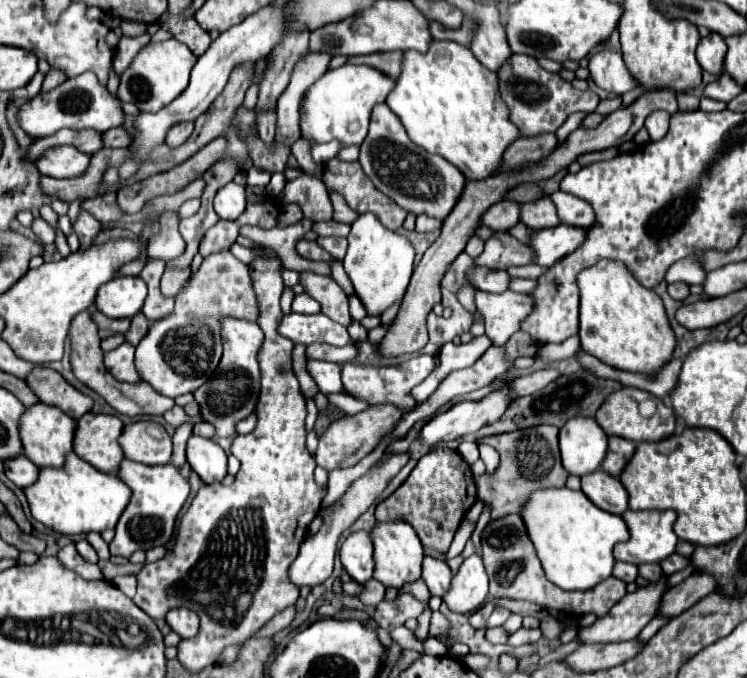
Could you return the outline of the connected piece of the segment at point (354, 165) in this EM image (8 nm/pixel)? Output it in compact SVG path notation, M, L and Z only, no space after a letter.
M331 158L327 164L325 164L325 170L323 170L323 184L327 188L327 192L337 192L345 198L347 206L359 214L365 214L365 212L371 212L375 216L379 216L379 222L385 224L385 228L391 228L391 230L399 230L407 212L401 210L393 200L387 200L385 194L381 194L373 184L371 180L365 176L363 168L359 162L341 162L337 158Z

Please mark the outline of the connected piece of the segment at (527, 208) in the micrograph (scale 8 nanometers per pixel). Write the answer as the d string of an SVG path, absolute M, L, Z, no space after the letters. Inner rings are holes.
M545 196L541 200L521 204L521 222L531 230L539 230L539 228L557 226L561 220L555 212L555 204L551 204L551 198Z

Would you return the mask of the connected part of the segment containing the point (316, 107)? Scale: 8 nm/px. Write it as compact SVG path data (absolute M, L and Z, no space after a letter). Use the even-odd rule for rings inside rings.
M345 64L335 70L327 70L309 90L303 100L301 136L307 140L331 142L341 140L343 146L361 144L369 130L369 118L375 104L385 102L387 94L395 88L395 80L375 72L375 68Z

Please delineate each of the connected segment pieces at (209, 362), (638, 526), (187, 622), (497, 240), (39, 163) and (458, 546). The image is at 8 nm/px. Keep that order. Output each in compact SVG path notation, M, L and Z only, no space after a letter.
M231 252L205 258L189 286L175 296L175 310L163 320L153 322L135 354L135 368L139 368L141 380L169 398L195 392L203 386L221 360L221 314L257 322L257 300L249 270Z
M627 510L621 514L621 518L625 520L627 528L629 528L629 540L615 544L613 548L613 556L615 560L621 562L629 562L629 564L643 564L643 562L661 562L665 560L669 554L675 552L677 546L677 534L673 532L673 522L677 518L677 514L673 510Z
M173 608L167 612L165 620L181 638L193 638L199 630L199 616L189 608Z
M495 232L487 242L481 256L477 256L475 266L485 266L491 270L507 270L511 266L535 264L535 254L531 248L509 232Z
M59 146L43 152L39 160L35 160L37 170L43 176L51 178L75 178L85 172L89 166L89 156L71 146Z
M463 520L463 522L461 523L461 525L455 533L454 539L447 554L439 554L438 551L435 551L435 549L431 547L423 547L424 554L445 561L458 556L463 551L468 539L475 530L475 527L476 523L470 523L466 520Z

